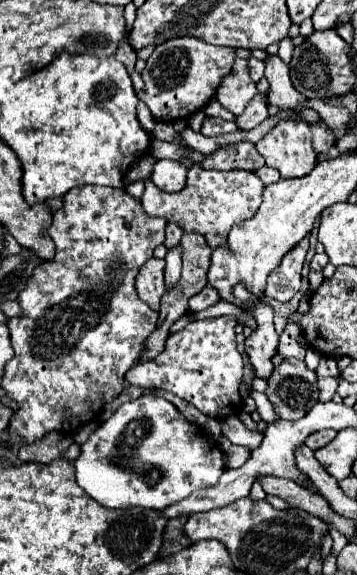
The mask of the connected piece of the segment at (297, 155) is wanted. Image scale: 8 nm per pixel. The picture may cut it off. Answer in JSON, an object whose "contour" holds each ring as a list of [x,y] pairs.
{"contour":[[[280,120],[258,142],[258,152],[282,178],[306,176],[318,162],[318,154],[312,148],[310,124],[306,120]]]}

